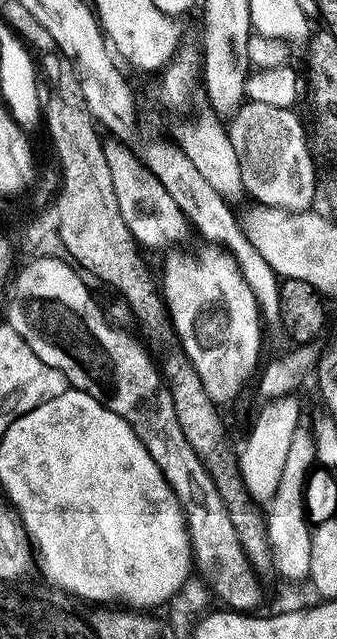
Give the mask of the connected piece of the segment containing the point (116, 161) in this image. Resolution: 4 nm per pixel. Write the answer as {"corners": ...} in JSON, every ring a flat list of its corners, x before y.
{"corners":[[117,140,106,141,104,145,119,209,127,228,139,246,144,249,165,248,164,250,167,250,171,248,169,246,183,241,188,234,191,234,191,225,184,212,175,204,175,200,165,190,165,186,143,166,138,155,128,145]]}

